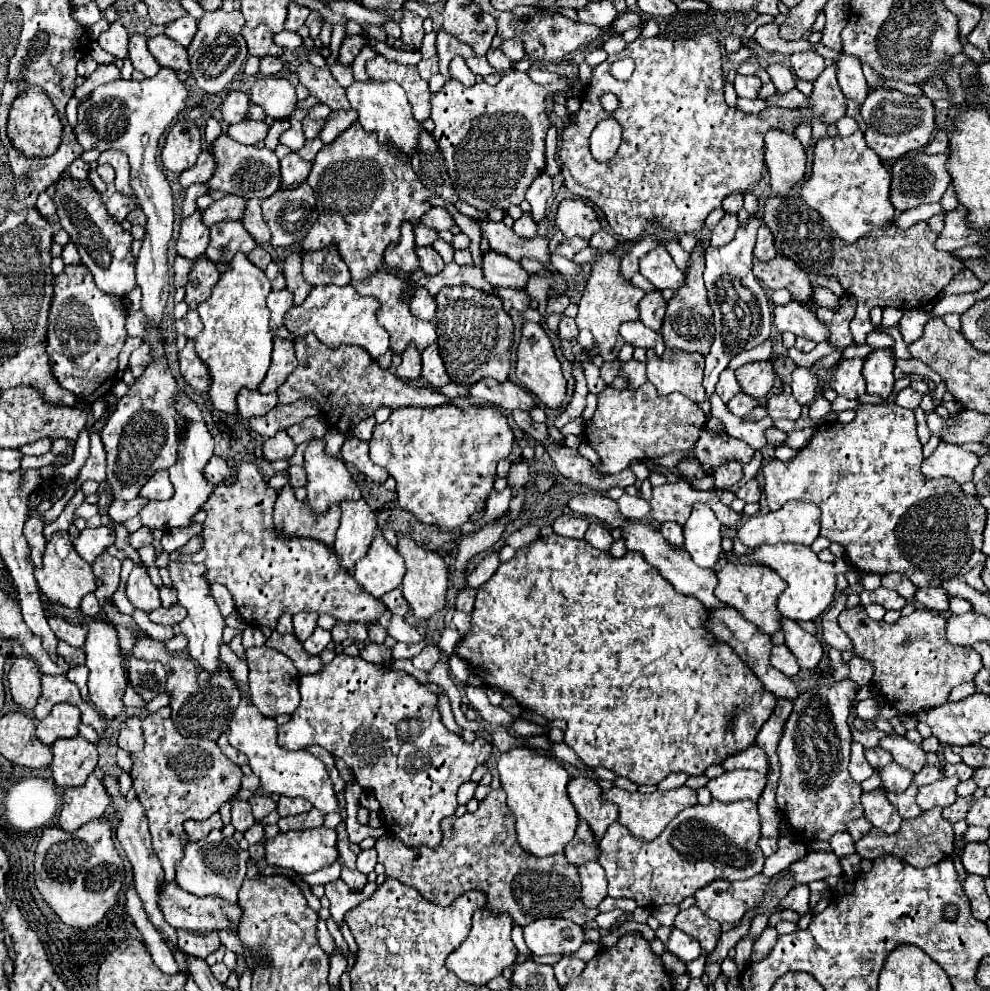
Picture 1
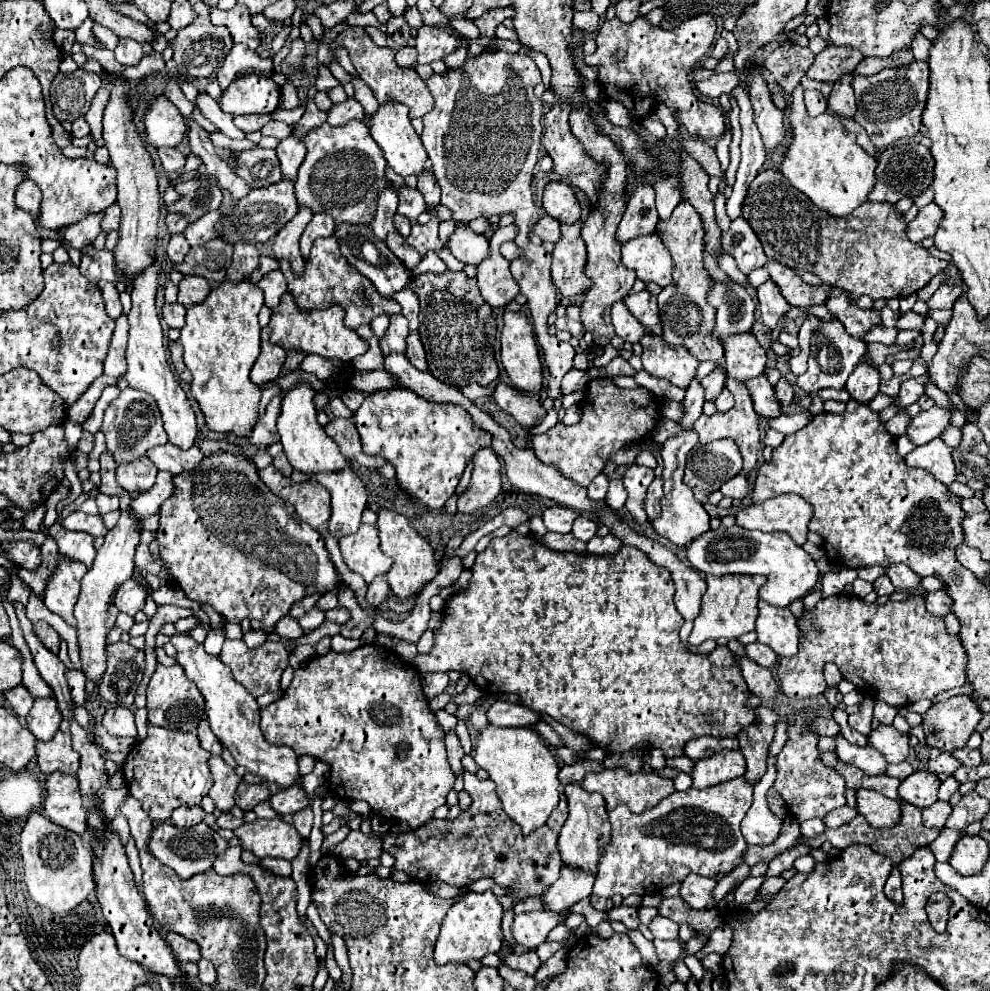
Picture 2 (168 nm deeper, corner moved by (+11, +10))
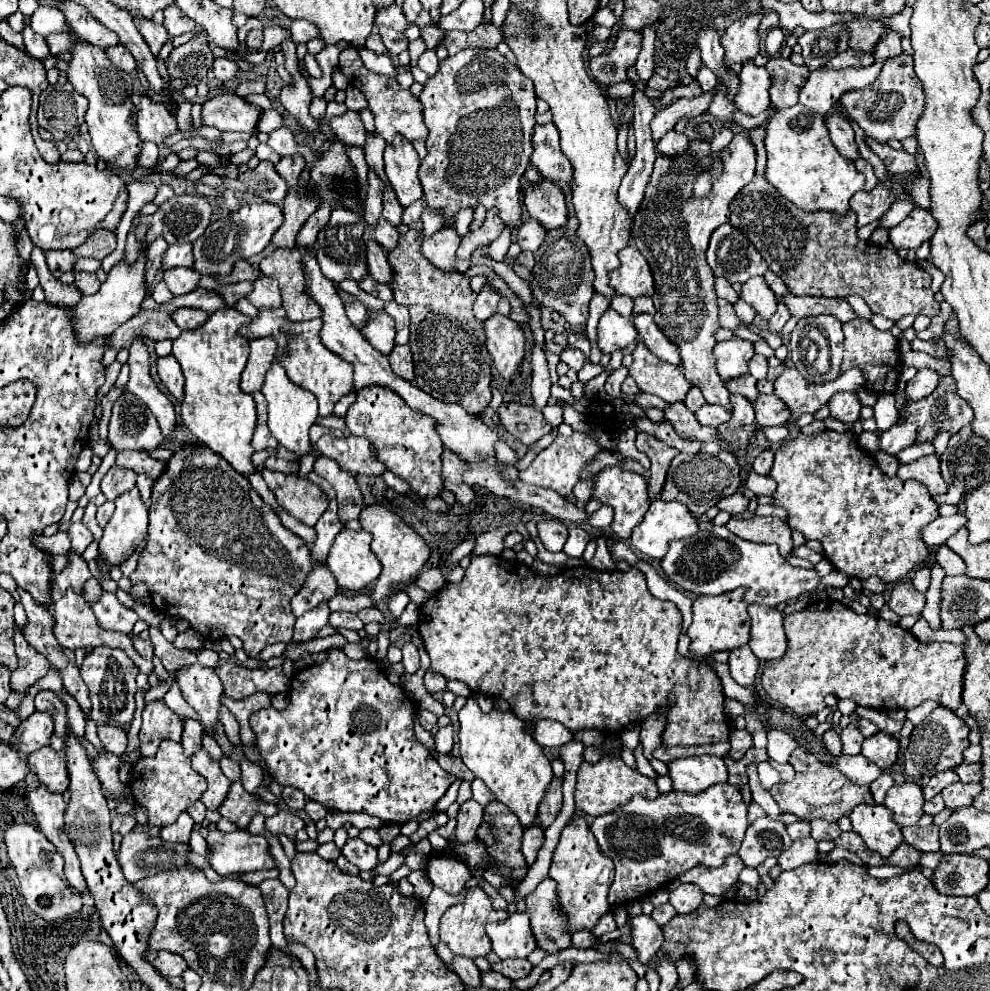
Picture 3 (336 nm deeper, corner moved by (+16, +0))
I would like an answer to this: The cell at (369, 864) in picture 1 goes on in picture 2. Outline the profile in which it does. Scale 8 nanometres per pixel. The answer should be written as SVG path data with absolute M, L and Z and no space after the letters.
M351 831L347 835L347 839L343 843L339 843L335 847L335 855L339 859L357 859L361 863L373 859L373 857L381 857L383 849L381 849L381 837L377 837L375 833L361 833L361 831Z

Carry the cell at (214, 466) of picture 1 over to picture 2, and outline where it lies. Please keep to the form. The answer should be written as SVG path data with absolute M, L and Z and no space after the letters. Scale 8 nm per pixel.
M165 443L165 445L157 447L157 449L149 449L147 457L157 465L159 471L169 471L169 473L177 475L177 473L195 469L205 455L199 451L197 445L183 451L183 449L177 449L175 445Z

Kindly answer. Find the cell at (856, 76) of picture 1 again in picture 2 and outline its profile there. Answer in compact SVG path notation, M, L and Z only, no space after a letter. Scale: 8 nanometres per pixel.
M847 73L847 75L841 75L841 79L833 85L833 91L829 95L829 107L827 107L829 115L853 119L853 115L857 111L857 103L855 103L851 79L853 77Z

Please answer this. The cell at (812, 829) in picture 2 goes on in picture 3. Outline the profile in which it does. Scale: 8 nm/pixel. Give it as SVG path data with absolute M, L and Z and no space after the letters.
M798 821L788 825L788 835L792 839L802 839L802 837L810 837L810 823L808 821Z

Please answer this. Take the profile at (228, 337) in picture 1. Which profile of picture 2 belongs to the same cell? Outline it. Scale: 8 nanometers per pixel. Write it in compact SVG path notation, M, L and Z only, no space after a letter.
M245 279L241 283L221 283L203 303L187 311L179 341L185 349L185 365L193 375L191 395L197 399L211 431L249 437L249 431L257 423L261 389L251 383L249 371L259 355L261 327L257 323L257 313L261 307L261 289Z

